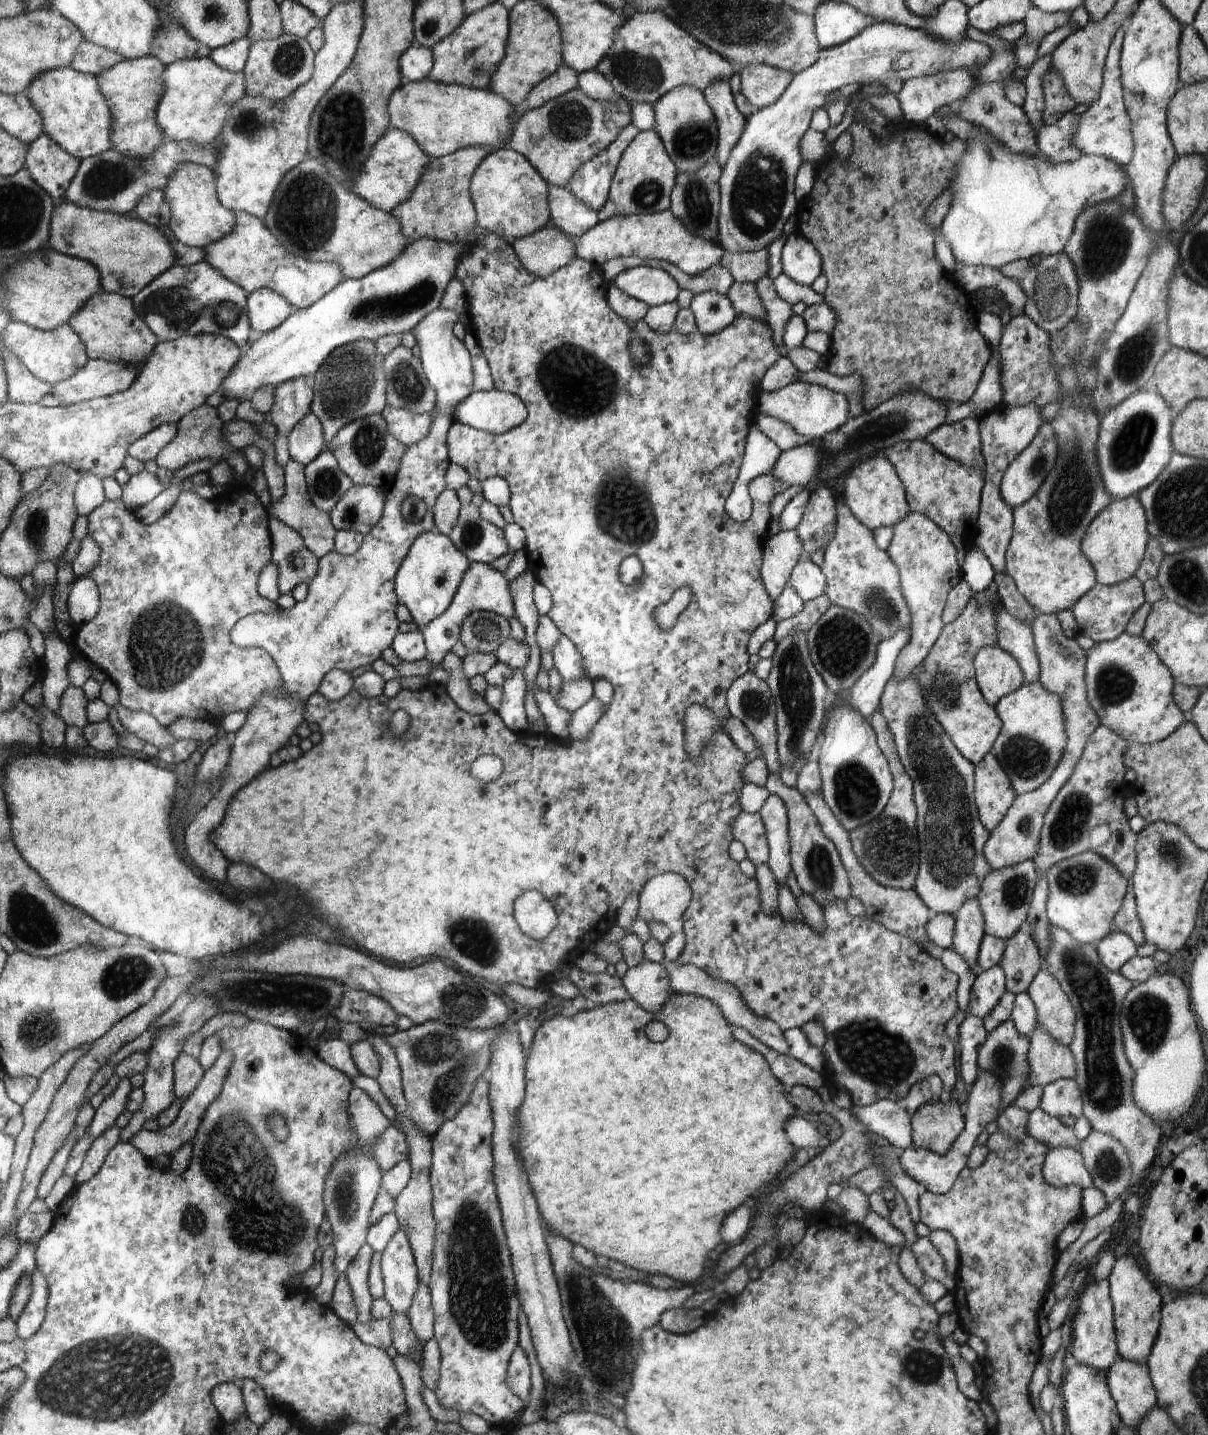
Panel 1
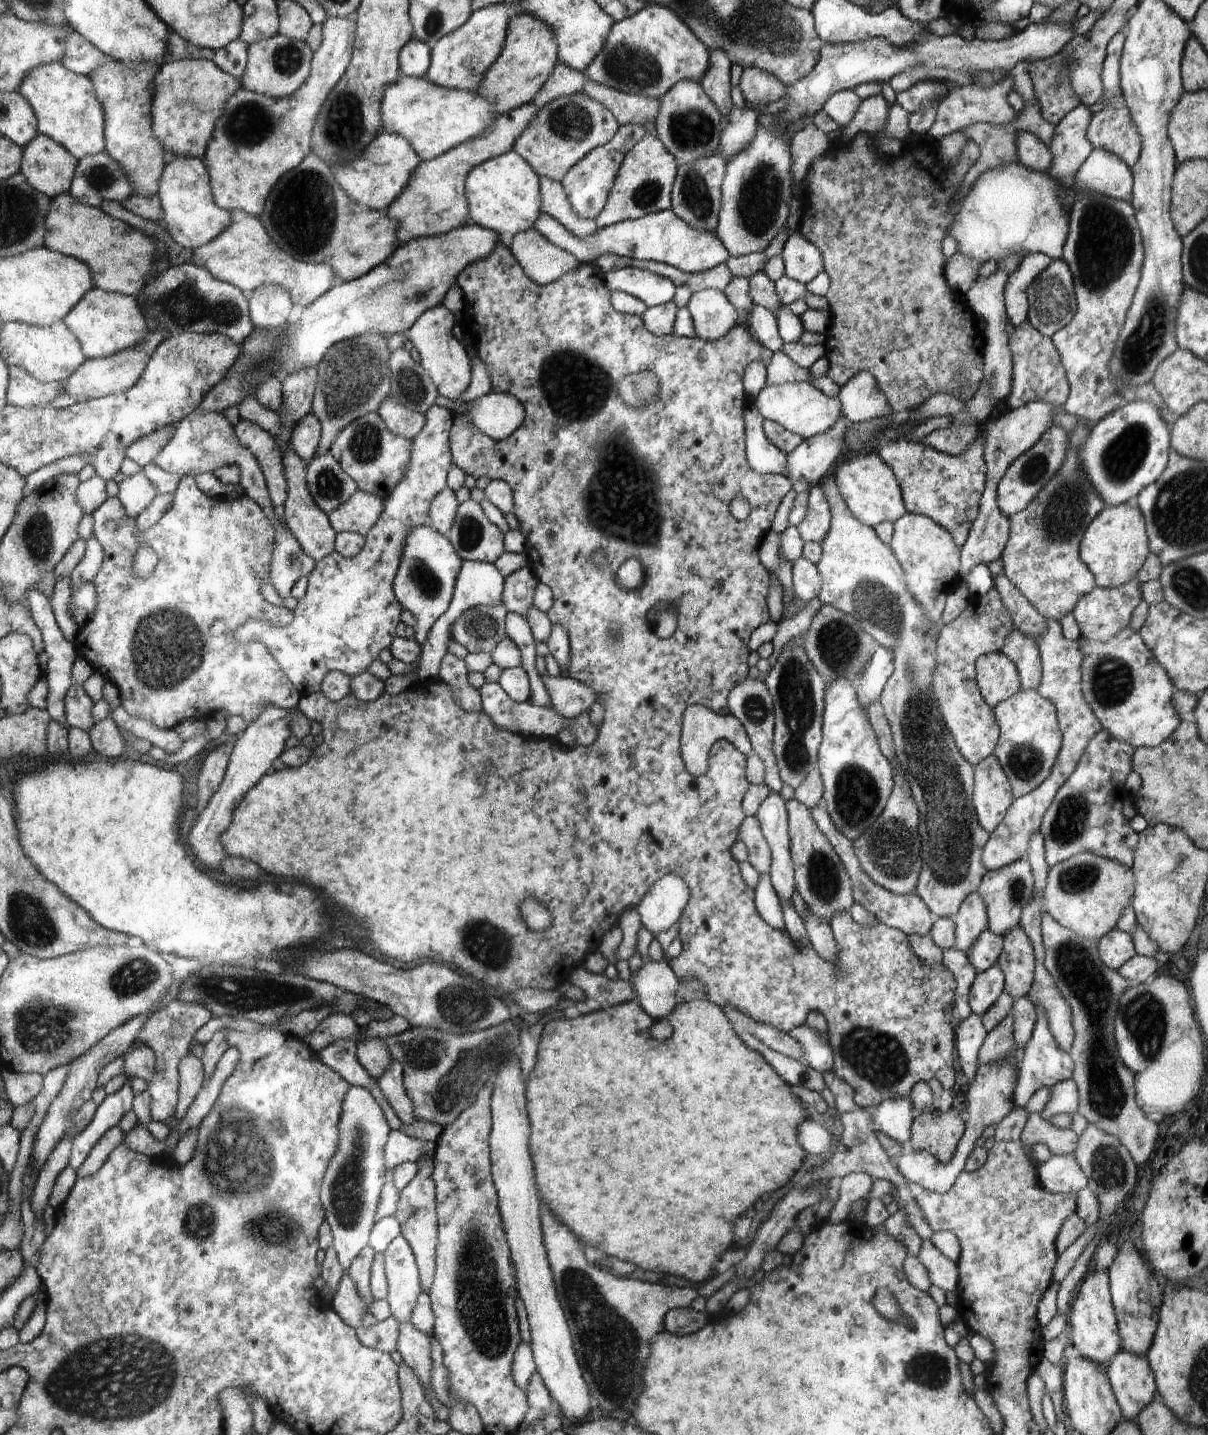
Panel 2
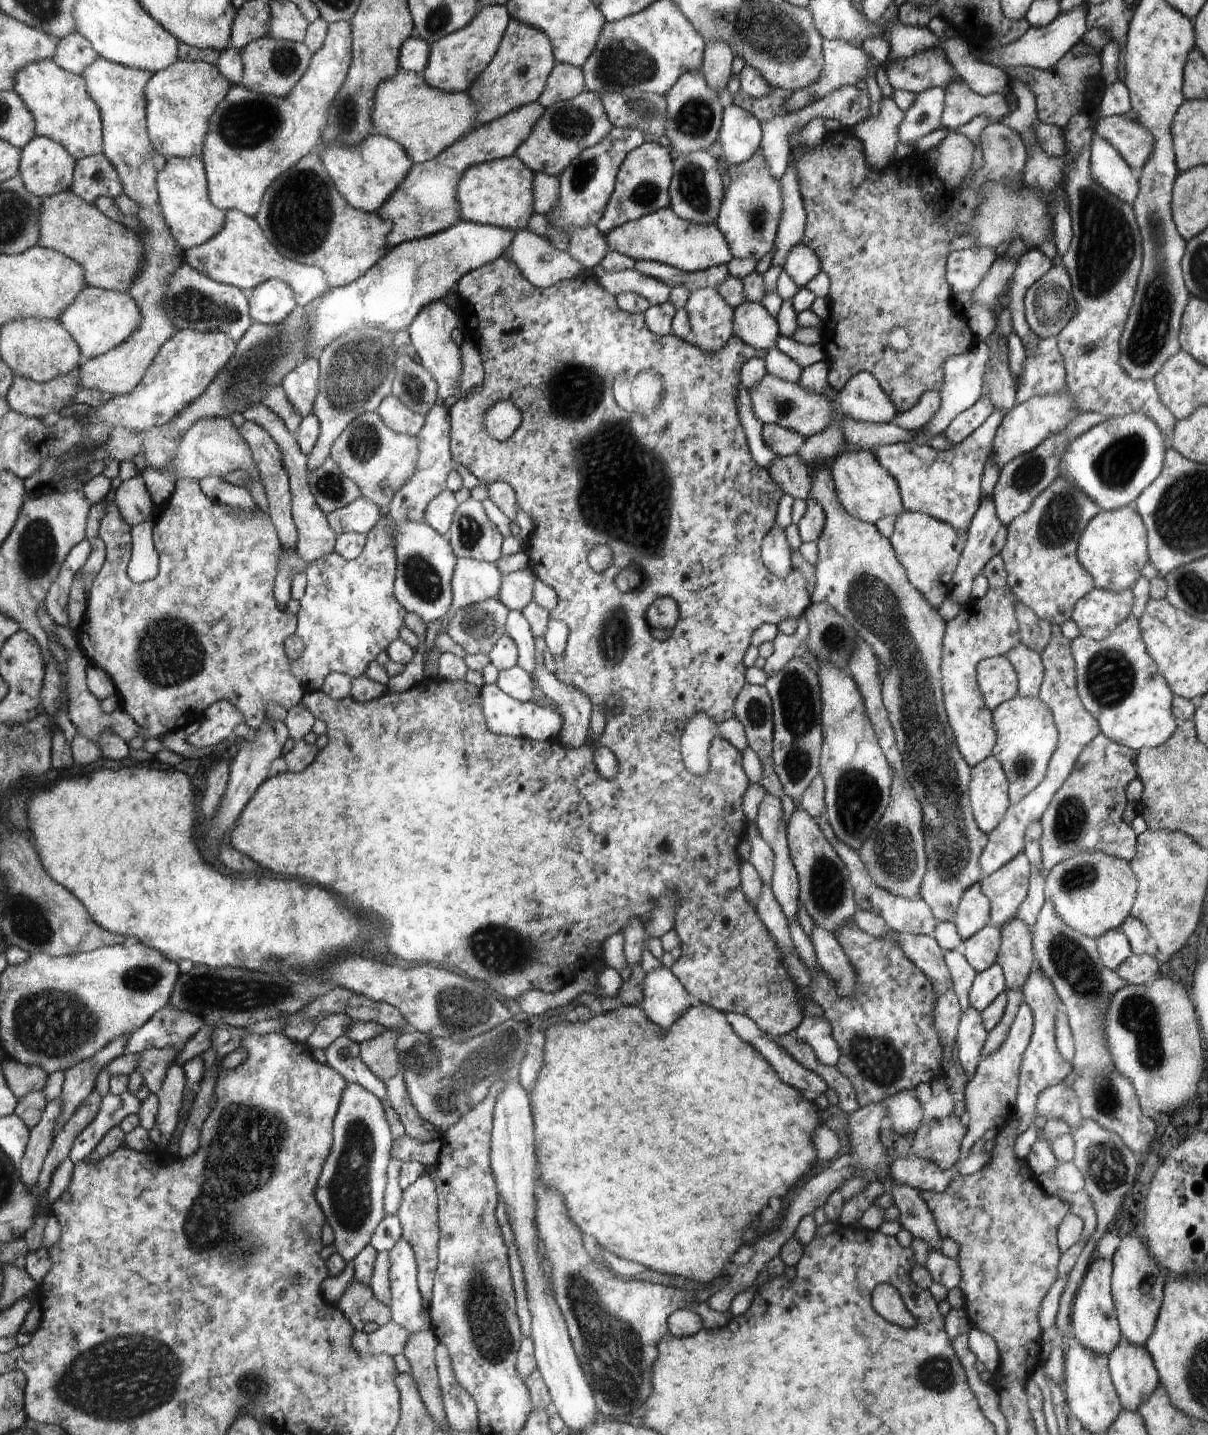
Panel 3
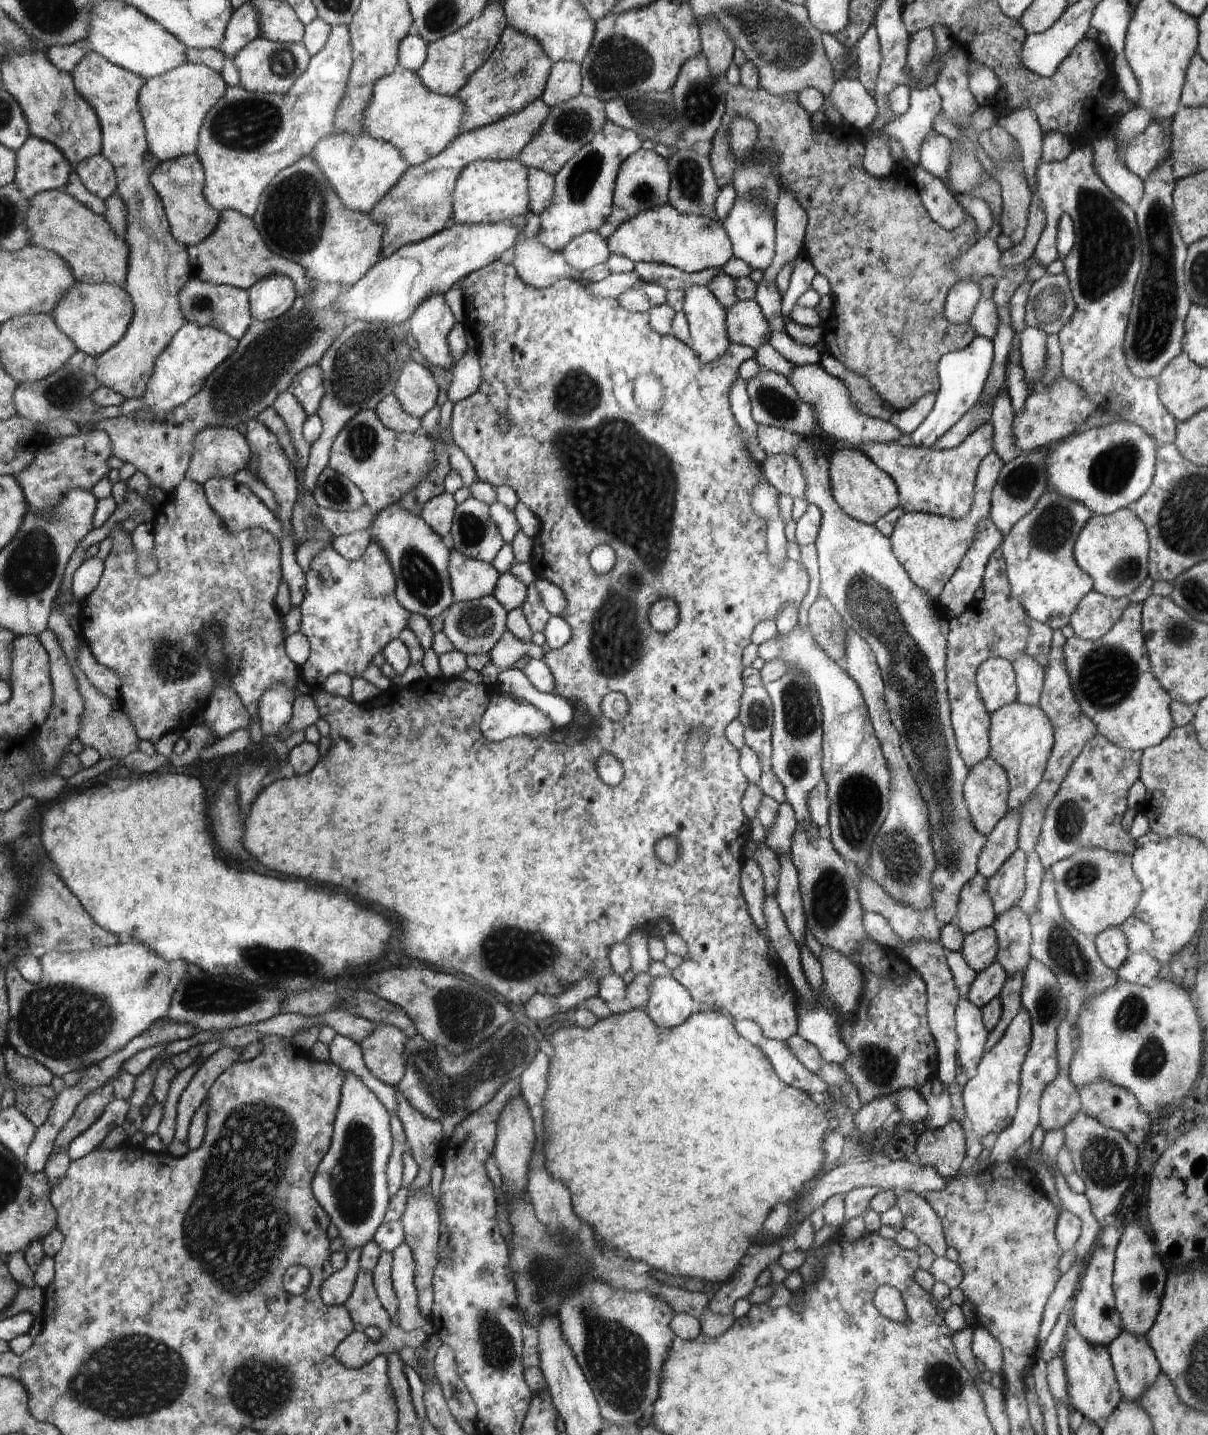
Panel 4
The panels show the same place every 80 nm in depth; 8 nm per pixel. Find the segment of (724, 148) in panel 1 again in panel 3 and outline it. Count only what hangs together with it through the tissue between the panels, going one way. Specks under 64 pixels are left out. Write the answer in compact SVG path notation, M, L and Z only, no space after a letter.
M717 38L705 42L701 71L712 90L718 92L720 88L727 86L734 57L730 45L724 39Z

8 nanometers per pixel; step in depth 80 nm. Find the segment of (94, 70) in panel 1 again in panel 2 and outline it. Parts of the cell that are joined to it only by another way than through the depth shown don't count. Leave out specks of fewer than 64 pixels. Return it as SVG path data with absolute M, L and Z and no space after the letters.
M75 33L68 36L66 56L60 63L72 72L87 75L93 68L107 60L107 56L93 44L90 44L81 34Z

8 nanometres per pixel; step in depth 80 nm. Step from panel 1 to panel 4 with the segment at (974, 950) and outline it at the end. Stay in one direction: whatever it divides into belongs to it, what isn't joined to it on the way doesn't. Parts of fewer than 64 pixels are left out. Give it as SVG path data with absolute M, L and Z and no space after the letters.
M978 873L962 887L954 921L966 936L994 926L996 918L997 914L987 891L987 878Z

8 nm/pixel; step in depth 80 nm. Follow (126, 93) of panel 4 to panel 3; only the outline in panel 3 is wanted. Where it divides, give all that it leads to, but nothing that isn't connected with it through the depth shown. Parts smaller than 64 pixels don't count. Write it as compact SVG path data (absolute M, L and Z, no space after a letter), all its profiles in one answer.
M98 57L80 75L83 76L91 99L102 113L104 156L115 165L122 181L123 194L139 204L140 210L132 215L138 218L145 231L144 234L139 233L143 241L143 267L129 288L130 296L135 299L142 313L139 327L120 346L96 358L83 359L79 366L81 388L124 396L142 382L163 344L178 330L166 311L165 293L169 290L171 277L185 260L181 260L180 248L159 204L158 176L166 160L152 148L147 132L146 86L153 74Z

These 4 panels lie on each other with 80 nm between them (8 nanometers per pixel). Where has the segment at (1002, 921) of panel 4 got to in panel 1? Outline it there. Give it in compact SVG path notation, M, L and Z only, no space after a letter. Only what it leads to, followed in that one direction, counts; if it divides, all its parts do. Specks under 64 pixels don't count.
M1018 929L1005 944L1001 958L1005 990L1014 996L1026 993L1040 970L1040 952L1030 933Z

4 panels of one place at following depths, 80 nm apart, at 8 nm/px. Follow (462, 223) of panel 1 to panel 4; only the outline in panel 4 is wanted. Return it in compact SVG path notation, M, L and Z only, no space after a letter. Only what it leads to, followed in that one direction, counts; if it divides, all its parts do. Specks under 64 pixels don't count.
M541 98L528 104L522 111L508 115L486 127L474 131L460 132L451 140L446 150L428 159L426 163L407 168L391 192L369 212L369 215L386 226L383 236L382 256L393 255L400 247L415 243L438 234L454 222L455 184L464 167L472 161L484 159L510 159L520 161L522 149L536 136L544 121L550 118L551 106Z

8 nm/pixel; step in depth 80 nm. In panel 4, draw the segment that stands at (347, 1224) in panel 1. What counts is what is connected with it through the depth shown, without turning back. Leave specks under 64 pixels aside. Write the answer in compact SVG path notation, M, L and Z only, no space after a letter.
M345 1073L341 1088L341 1101L335 1114L331 1145L326 1156L321 1158L312 1180L312 1190L320 1206L328 1213L330 1222L336 1225L339 1237L344 1242L344 1250L364 1246L376 1234L388 1210L389 1192L387 1189L387 1162L393 1147L390 1113L378 1097L352 1073Z

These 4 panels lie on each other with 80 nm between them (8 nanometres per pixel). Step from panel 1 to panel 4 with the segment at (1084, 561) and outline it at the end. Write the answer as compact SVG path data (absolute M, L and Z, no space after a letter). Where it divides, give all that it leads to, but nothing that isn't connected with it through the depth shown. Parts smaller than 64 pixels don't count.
M1047 488L1034 508L1014 524L1000 545L1013 595L1020 601L1027 616L1050 626L1052 630L1061 630L1069 624L1070 617L1080 600L1093 590L1092 578L1078 566L1073 551L1080 531L1092 515L1093 512L1081 502L1062 496L1052 488Z

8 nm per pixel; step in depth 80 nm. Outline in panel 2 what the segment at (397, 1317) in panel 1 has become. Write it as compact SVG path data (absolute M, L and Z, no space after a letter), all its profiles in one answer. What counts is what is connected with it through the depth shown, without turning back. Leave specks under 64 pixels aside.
M402 1323L397 1345L397 1351L418 1377L430 1404L438 1399L431 1385L434 1374L434 1359L431 1356L433 1338L432 1334L417 1329L413 1324Z

